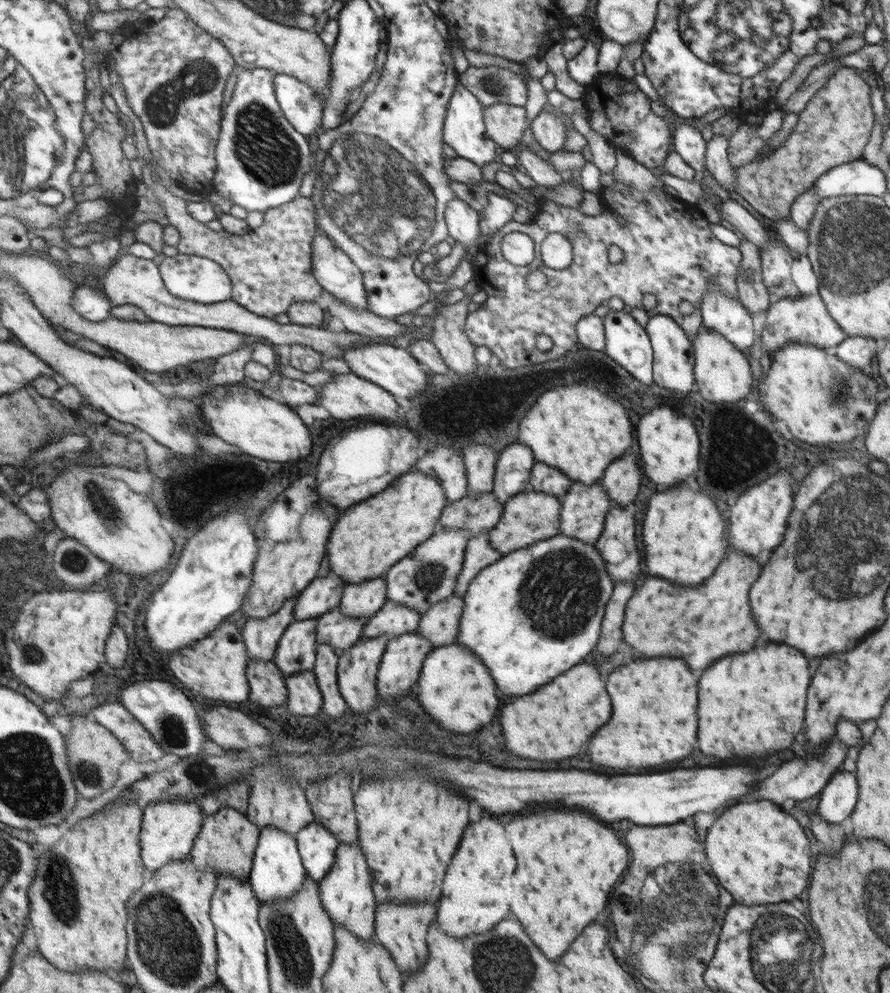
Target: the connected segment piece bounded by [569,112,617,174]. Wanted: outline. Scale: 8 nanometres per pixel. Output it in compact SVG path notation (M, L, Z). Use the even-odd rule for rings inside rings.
M572 112L569 116L573 125L586 137L589 143L592 151L592 163L604 174L614 171L617 165L616 148L608 143L601 134L590 128L587 118L576 112Z

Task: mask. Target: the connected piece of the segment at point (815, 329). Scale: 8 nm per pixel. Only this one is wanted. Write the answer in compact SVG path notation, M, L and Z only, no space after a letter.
M801 294L797 297L772 300L766 314L766 324L759 338L766 344L770 356L779 352L784 344L792 343L816 345L826 352L834 353L834 350L849 337L843 331L843 327L832 318L826 303L819 294Z

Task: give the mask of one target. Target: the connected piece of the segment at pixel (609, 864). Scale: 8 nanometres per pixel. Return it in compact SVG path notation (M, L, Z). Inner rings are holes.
M538 808L534 812L514 816L508 822L508 838L512 838L516 858L520 858L520 870L516 870L516 882L512 882L512 912L520 922L524 922L524 930L532 934L532 942L536 942L548 958L558 960L570 948L572 940L604 910L608 894L628 868L628 848L614 830L594 820L588 812L572 808Z

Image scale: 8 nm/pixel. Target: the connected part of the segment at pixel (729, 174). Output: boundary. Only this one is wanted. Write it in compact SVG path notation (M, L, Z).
M720 134L714 135L712 140L707 143L706 164L707 168L717 180L718 184L725 188L733 198L735 192L735 170L730 164L728 155L729 136Z

